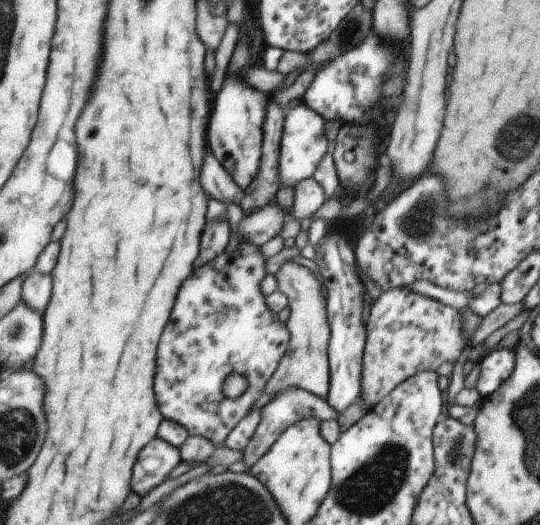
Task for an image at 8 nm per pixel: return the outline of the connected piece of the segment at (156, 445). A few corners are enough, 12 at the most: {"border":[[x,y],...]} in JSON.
{"border":[[158,436],[136,465],[136,491],[145,497],[182,461],[181,449]]}

